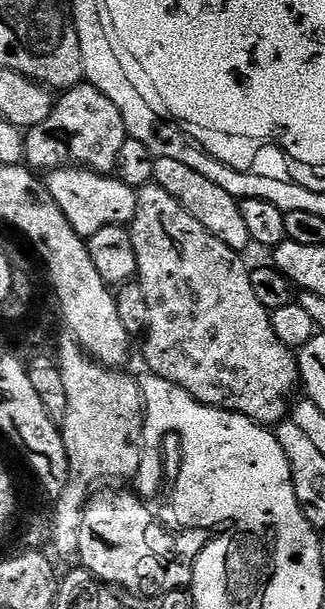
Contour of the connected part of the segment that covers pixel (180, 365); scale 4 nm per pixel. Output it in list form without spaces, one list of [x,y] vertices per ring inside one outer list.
[[[156,184],[141,187],[138,190],[138,211],[134,217],[130,235],[132,244],[136,248],[136,260],[138,261],[136,278],[142,283],[150,313],[150,328],[144,335],[144,341],[146,341],[145,369],[151,374],[184,388],[184,392],[188,392],[196,401],[205,406],[243,414],[253,422],[258,422],[267,428],[277,427],[278,423],[287,421],[292,410],[292,399],[295,397],[295,395],[293,396],[294,389],[299,389],[300,386],[298,359],[295,351],[289,350],[282,344],[280,336],[276,336],[276,332],[272,330],[271,311],[266,310],[264,304],[260,304],[260,300],[256,300],[256,292],[252,288],[250,279],[251,267],[246,266],[245,260],[242,259],[245,257],[239,251],[228,248],[228,244],[224,244],[224,240],[216,240],[216,236],[212,236],[212,232],[208,232],[208,228],[204,228],[204,224],[200,224],[200,220],[196,220],[196,216],[188,213],[178,201],[172,196],[168,196],[168,192],[164,192],[164,188],[160,188]]]

